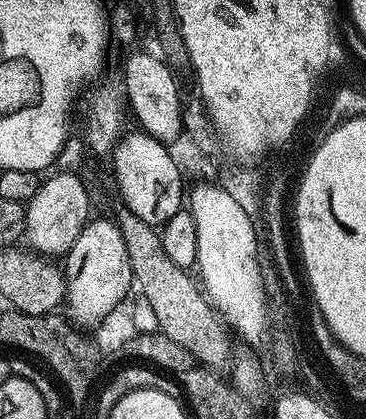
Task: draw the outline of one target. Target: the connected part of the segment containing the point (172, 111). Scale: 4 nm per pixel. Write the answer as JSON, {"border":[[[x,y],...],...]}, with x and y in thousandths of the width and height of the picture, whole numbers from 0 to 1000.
{"border":[[[366,122],[333,160],[333,198],[344,205],[339,227],[352,263],[377,282],[374,301],[418,332],[456,346],[473,344],[473,332],[503,313],[503,251],[497,255],[486,203],[462,155],[410,122]]]}

